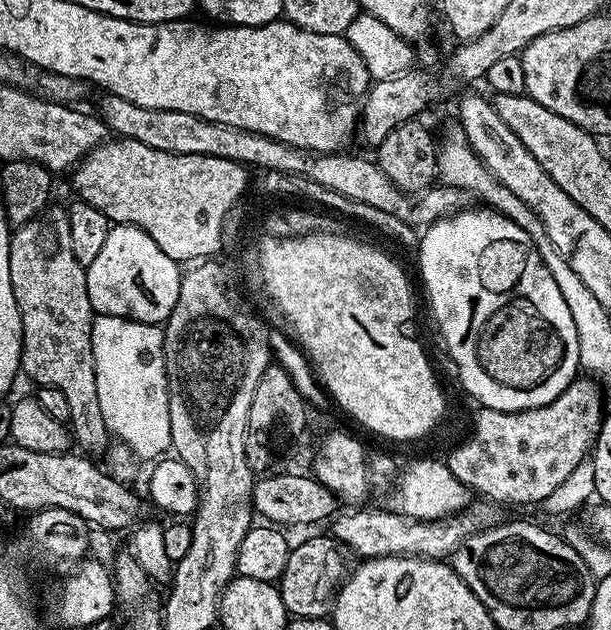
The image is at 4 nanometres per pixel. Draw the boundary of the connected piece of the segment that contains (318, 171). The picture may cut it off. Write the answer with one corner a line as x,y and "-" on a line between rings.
105,93
102,96
99,117
114,136
134,139
139,141
139,145
148,145
151,149
159,149
163,153
219,157
232,163
240,163
247,169
262,168
305,175
311,181
317,181
319,185
325,185
335,193
393,213
395,217
412,225
436,223
437,220
444,219
446,215
451,215
466,206
466,192
444,185
430,187
429,190
421,192
419,198
414,201
392,183
387,173
383,173
383,169
378,167
372,158
364,159
361,155
349,155
350,153
319,155
301,151
297,147
260,135
257,131
235,129
222,123
207,121
203,117
195,117
195,113
183,113
179,109
147,109
118,95

